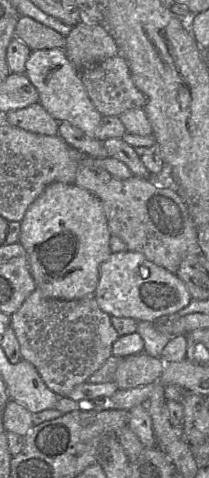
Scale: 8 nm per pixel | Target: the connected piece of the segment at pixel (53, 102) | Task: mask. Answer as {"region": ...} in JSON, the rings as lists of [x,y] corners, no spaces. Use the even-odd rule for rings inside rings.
{"region":[[[64,50],[31,51],[25,64],[25,75],[38,91],[40,104],[54,119],[69,122],[91,138],[99,137],[102,115],[88,97],[79,71],[69,61]]]}

